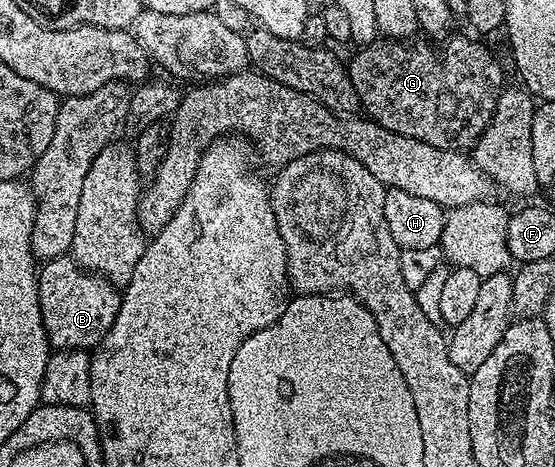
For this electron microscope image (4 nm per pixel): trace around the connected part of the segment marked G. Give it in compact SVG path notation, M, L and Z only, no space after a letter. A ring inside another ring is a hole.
M376 40L360 45L359 50L356 49L352 53L346 63L347 75L353 80L353 88L357 88L362 113L381 128L389 128L389 132L397 132L401 136L409 136L425 144L433 144L433 148L470 151L475 141L485 132L497 108L499 93L505 88L503 66L493 55L483 54L481 47L473 47L467 54L468 60L471 61L471 67L467 70L467 106L459 106L459 98L455 95L454 88L447 83L447 70L443 67L438 52L419 41Z

